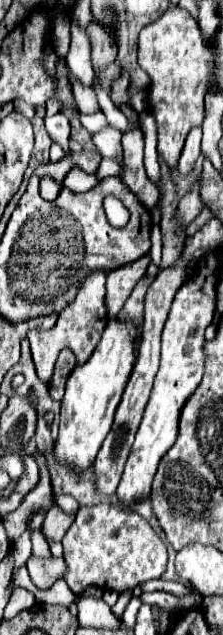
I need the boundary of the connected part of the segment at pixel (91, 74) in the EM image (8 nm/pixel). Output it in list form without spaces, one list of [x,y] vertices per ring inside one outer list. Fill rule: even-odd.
[[[75,21],[71,23],[71,47],[67,53],[67,67],[71,69],[71,73],[87,87],[93,85],[95,79],[95,71],[91,65],[91,43],[89,37],[85,33],[85,29],[79,29],[79,25],[75,25]]]

